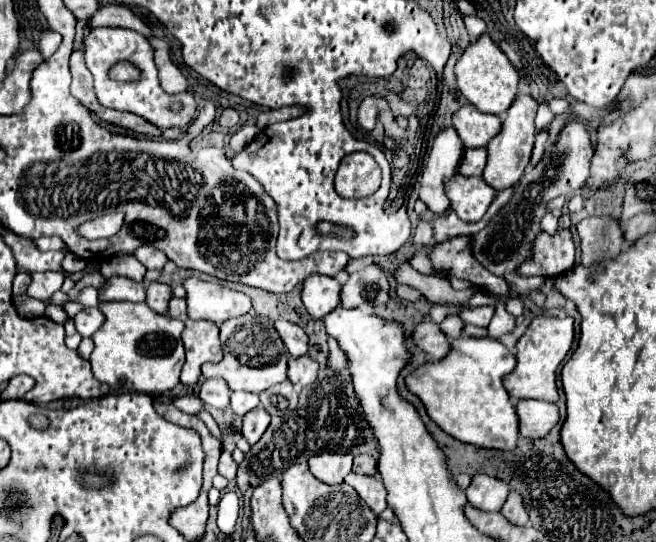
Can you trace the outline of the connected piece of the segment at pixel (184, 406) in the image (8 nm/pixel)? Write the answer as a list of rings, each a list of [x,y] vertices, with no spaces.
[[[196,395],[176,397],[176,399],[172,401],[172,405],[178,407],[178,409],[182,409],[184,413],[198,413],[198,411],[202,411],[202,407],[204,407],[204,403],[202,403]]]

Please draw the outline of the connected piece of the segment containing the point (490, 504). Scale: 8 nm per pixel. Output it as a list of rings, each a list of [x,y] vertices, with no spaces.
[[[476,475],[472,477],[470,487],[466,489],[468,503],[480,511],[498,513],[508,497],[510,489],[504,481],[498,481],[488,475]]]

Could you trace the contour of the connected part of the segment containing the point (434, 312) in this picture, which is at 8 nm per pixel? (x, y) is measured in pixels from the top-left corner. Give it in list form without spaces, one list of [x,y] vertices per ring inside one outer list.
[[[436,305],[436,307],[430,309],[428,319],[434,321],[434,323],[440,323],[448,313],[458,313],[458,311],[460,311],[460,307],[440,307],[440,305]]]

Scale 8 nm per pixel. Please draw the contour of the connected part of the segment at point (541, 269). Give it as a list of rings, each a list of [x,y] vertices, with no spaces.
[[[558,229],[554,235],[540,231],[532,241],[532,253],[518,267],[520,275],[558,277],[576,263],[576,245],[570,229]]]

